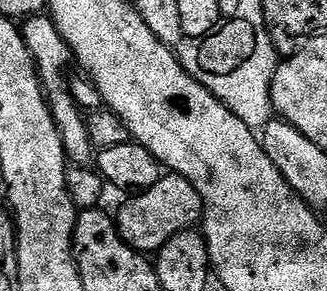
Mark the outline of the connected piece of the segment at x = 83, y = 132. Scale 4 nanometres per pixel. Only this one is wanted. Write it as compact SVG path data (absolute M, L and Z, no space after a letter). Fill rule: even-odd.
M49 16L27 18L21 23L20 29L28 52L34 57L34 67L38 69L38 79L42 81L42 90L46 93L46 102L60 132L60 140L66 149L67 159L74 164L89 163L95 157L96 147L90 142L88 118L82 107L76 104L69 81L65 77L62 79L62 70L72 66L72 55L64 36L60 36L54 19Z

